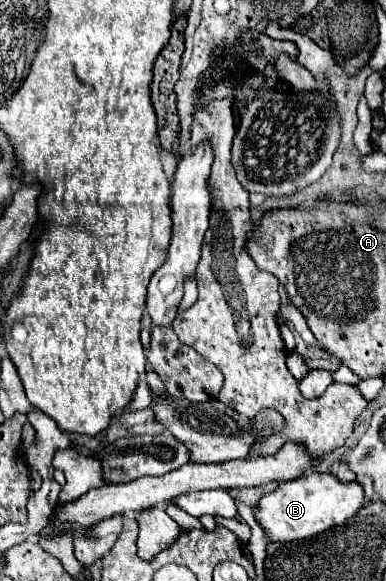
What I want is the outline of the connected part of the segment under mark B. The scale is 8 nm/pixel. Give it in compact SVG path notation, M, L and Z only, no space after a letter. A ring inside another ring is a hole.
M307 472L295 480L281 482L271 494L257 502L255 520L265 532L267 542L293 542L321 534L331 526L343 524L363 508L363 488L359 482L343 484L333 474Z

